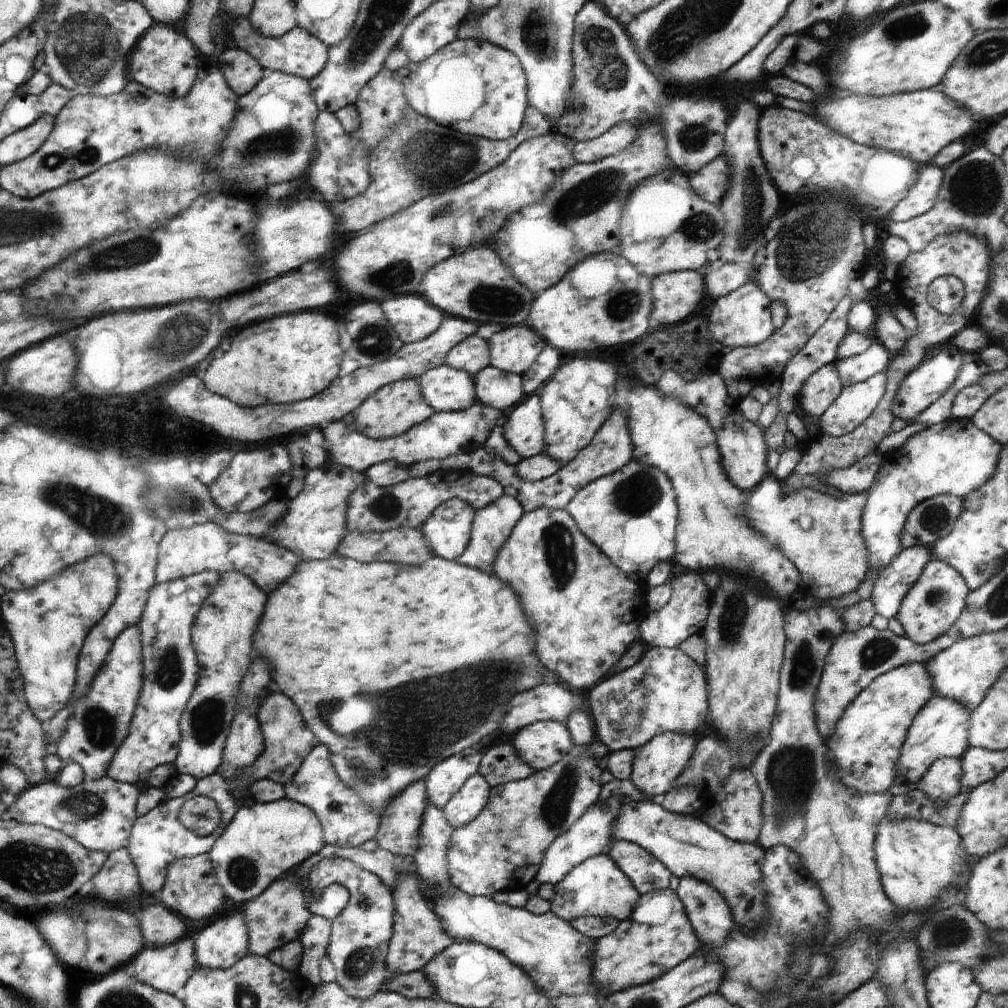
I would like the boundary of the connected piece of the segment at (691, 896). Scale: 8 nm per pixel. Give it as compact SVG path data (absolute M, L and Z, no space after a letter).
M682 878L675 892L699 941L722 946L736 927L723 895L698 878Z

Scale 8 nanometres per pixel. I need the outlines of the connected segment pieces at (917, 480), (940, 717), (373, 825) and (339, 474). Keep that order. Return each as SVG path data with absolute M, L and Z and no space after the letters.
M953 417L920 430L908 438L903 446L888 452L881 463L880 476L876 477L869 489L861 517L867 574L876 577L902 552L902 530L910 512L918 504L940 494L966 499L994 476L1000 452L1001 444L974 426L972 419Z
M934 695L929 702L926 702L926 705L914 716L914 721L908 728L906 740L902 742L902 750L900 750L898 762L896 762L894 784L890 784L888 794L895 797L917 789L918 782L938 758L961 759L969 748L970 714L970 710L966 710L960 702L942 698L942 696Z
M321 744L309 755L297 771L293 781L284 784L285 798L293 799L308 806L321 820L324 828L325 845L340 847L358 847L366 840L374 839L380 816L377 810L372 810L360 796L346 787L338 778L336 768L333 766L332 756L324 744Z
M330 463L310 470L304 480L305 489L297 498L288 500L288 509L266 539L294 554L298 553L302 560L324 560L335 554L337 547L344 540L348 532L346 510L349 507L349 499L354 490L367 481L364 474L356 474L350 469Z

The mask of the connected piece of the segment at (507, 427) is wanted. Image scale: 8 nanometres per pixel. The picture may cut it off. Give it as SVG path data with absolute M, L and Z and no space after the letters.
M538 392L514 408L503 428L506 442L522 459L531 458L546 450L546 424L542 418Z

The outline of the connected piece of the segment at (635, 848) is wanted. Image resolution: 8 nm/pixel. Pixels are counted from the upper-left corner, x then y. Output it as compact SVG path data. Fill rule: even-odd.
M613 840L607 853L640 895L669 888L670 870L638 844Z

